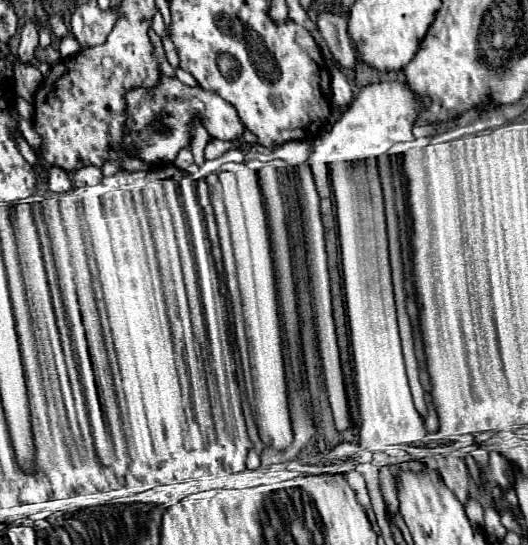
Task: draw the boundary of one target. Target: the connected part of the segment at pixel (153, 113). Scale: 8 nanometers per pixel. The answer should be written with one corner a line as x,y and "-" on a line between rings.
161,74
157,86
143,88
137,86
133,90
127,90
125,94
125,142
121,146
129,146
133,150
133,158
139,158
147,164
159,164
159,162
173,162
179,154
179,150
187,148
191,142
191,132
195,128
195,118
207,128
211,138
219,140
233,140
241,136
243,124
239,122
239,116
235,108
219,98
215,92
207,92
203,88
191,88
177,78
171,78
167,74

